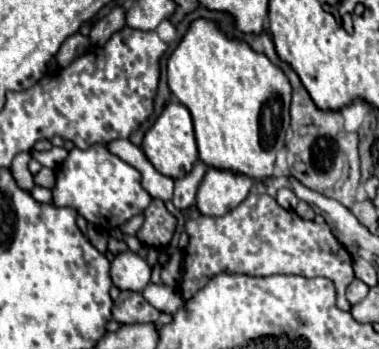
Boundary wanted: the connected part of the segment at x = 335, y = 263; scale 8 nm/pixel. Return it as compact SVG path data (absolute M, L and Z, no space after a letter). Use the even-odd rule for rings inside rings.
M248 194L248 198L224 216L192 216L186 222L190 244L184 250L184 276L180 282L182 298L196 294L216 272L248 272L252 276L298 274L306 278L324 276L336 286L336 306L350 310L344 292L354 280L352 256L332 236L328 224L304 220L296 212L284 210L268 194Z

